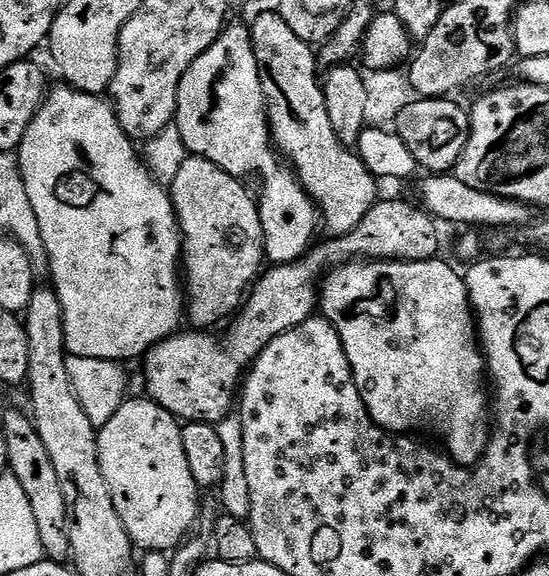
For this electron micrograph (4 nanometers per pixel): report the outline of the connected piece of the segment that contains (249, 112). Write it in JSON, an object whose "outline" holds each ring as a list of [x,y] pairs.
{"outline":[[[224,28],[223,34],[216,39],[213,47],[205,50],[189,67],[189,71],[185,71],[179,88],[177,124],[190,156],[207,159],[233,177],[240,179],[256,177],[259,180],[257,202],[261,227],[264,228],[266,260],[275,265],[288,265],[290,261],[298,261],[312,248],[316,240],[315,232],[321,229],[321,214],[315,200],[303,190],[303,184],[299,182],[295,170],[281,160],[271,140],[271,125],[267,122],[265,82],[255,54],[255,44],[251,41],[250,28],[231,28]]]}

